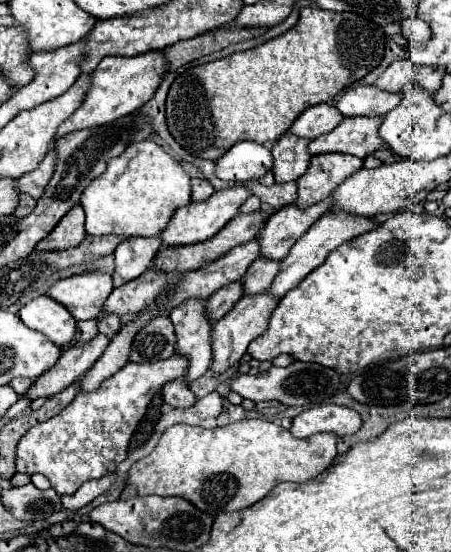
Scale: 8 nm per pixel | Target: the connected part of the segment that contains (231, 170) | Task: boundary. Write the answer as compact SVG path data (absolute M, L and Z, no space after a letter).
M236 142L220 160L216 160L216 176L226 182L246 182L262 178L272 168L270 148L256 142Z

